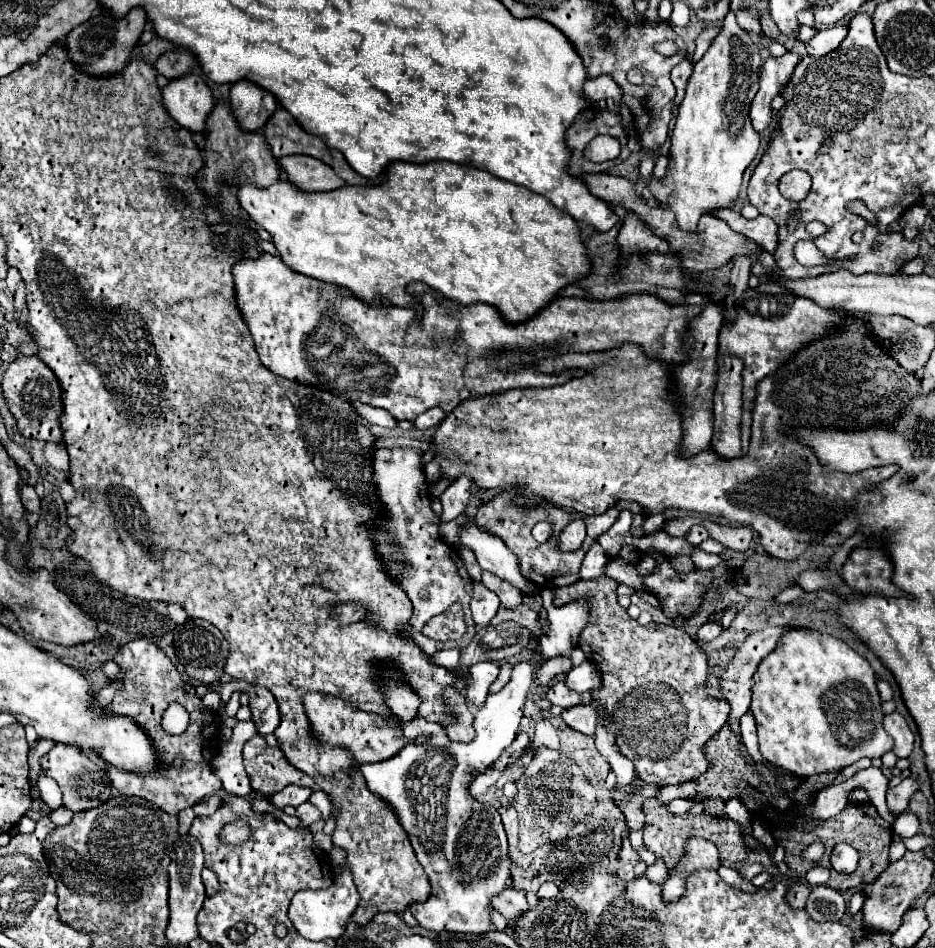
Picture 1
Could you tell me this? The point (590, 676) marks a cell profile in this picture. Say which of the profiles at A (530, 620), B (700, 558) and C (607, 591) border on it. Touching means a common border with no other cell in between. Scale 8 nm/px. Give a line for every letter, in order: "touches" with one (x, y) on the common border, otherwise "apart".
A: apart
B: apart
C: touches (599, 672)

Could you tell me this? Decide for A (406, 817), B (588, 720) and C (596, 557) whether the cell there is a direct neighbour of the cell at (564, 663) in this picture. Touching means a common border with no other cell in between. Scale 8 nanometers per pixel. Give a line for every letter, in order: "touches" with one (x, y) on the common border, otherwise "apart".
A: touches (542, 661)
B: apart
C: apart

